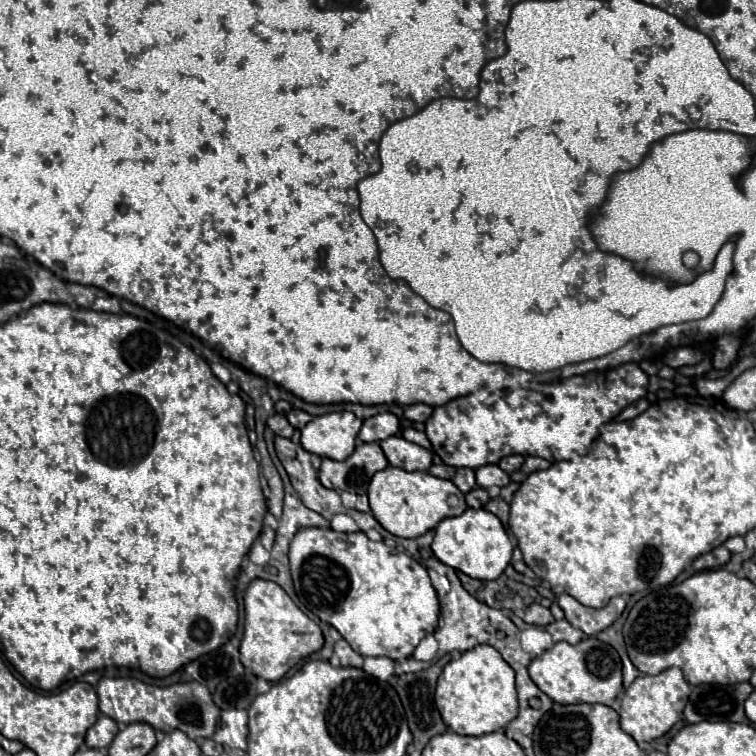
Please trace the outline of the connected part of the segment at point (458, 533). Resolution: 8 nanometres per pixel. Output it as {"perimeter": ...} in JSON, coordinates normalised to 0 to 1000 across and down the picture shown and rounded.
{"perimeter":[[[620,671],[612,681],[586,687],[575,697],[575,713],[573,713],[570,726],[583,745],[589,745],[604,755],[612,755],[615,761],[620,761],[626,766],[647,769],[647,766],[657,766],[668,755],[668,750],[676,745],[679,721],[668,705],[663,689],[652,679],[647,679],[642,673]]]}

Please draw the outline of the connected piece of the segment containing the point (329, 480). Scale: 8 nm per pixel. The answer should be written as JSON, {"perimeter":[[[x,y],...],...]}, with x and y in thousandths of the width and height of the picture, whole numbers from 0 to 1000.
{"perimeter":[[[475,586],[464,604],[456,610],[440,610],[427,604],[422,620],[422,636],[433,647],[443,649],[462,649],[480,655],[485,652],[491,631],[509,620],[515,612],[501,591],[501,586]]]}

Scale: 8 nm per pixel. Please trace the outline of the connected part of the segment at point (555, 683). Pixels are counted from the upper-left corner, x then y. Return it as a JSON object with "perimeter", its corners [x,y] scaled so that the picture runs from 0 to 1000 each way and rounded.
{"perimeter":[[[774,843],[763,853],[739,848],[729,858],[724,858],[718,866],[708,869],[700,880],[700,893],[705,903],[731,927],[742,933],[755,933],[755,930],[798,930],[798,933],[811,933],[813,922],[824,911],[824,898],[821,898],[821,872],[819,864],[787,845],[787,843]]]}

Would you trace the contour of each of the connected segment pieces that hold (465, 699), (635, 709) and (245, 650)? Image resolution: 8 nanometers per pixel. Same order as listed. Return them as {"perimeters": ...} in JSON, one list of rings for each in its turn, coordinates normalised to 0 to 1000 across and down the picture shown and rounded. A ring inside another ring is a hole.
{"perimeters":[[[[631,853],[628,858],[615,861],[607,872],[594,874],[581,893],[575,930],[586,954],[607,972],[642,972],[665,964],[684,948],[684,914],[681,914],[681,888],[668,877],[657,858],[649,853]]],[[[888,882],[872,893],[845,893],[821,925],[821,964],[832,970],[843,983],[877,975],[896,954],[903,951],[903,935],[911,925],[914,909],[906,901],[898,882]]],[[[335,766],[321,790],[324,798],[324,835],[319,845],[319,877],[351,901],[369,901],[377,890],[411,864],[427,856],[422,827],[409,819],[385,790],[361,769]]]]}

